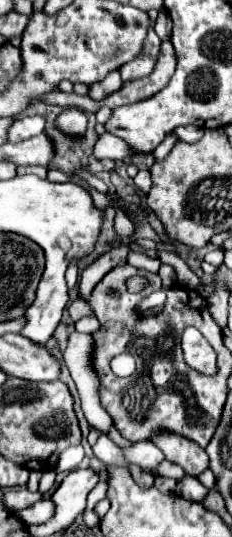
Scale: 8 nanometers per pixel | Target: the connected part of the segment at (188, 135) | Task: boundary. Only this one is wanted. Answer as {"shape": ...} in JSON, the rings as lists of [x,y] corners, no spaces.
{"shape":[[[195,125],[177,127],[177,129],[175,129],[175,135],[177,135],[181,141],[187,141],[187,143],[195,143],[197,139],[201,139],[201,135],[203,135],[203,129],[199,129],[199,127],[195,127]]]}

